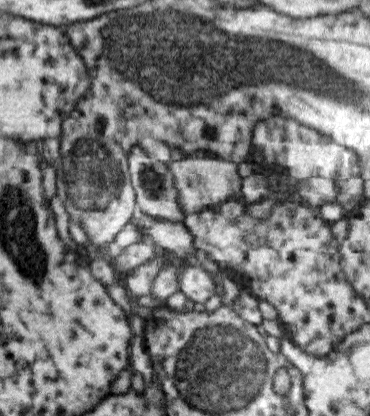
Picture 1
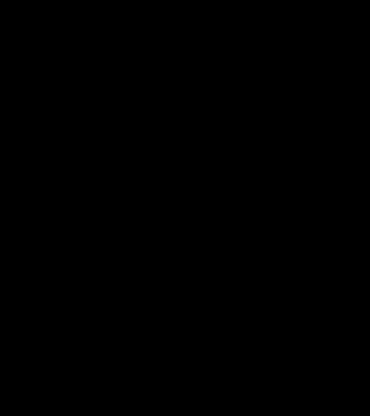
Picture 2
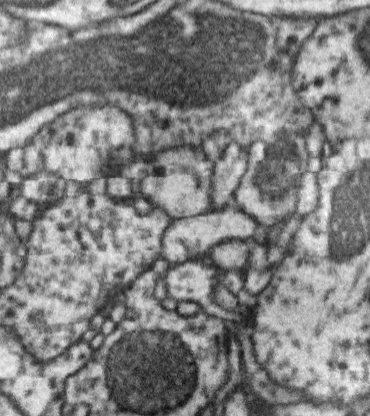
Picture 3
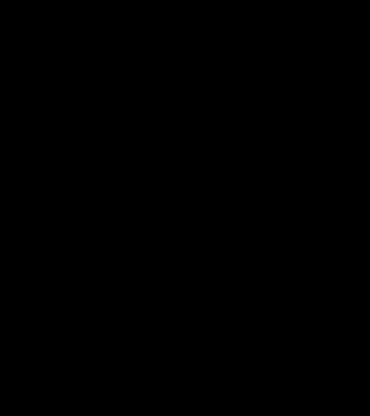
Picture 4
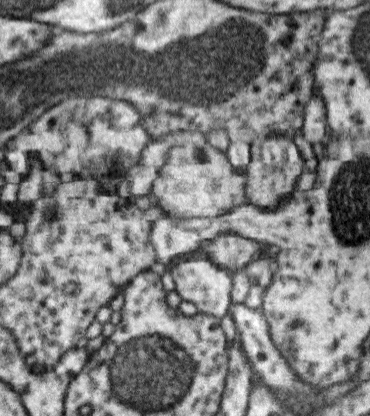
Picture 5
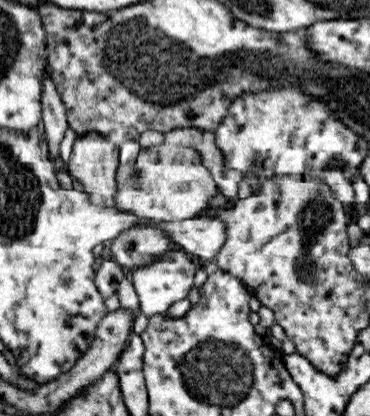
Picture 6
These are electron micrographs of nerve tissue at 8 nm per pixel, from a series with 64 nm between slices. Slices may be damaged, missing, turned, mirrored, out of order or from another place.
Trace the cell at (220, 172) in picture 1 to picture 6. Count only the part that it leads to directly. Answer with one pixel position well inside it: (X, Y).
(168, 183)

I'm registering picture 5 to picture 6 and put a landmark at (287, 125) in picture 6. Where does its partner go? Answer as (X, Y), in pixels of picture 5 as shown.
(82, 125)

